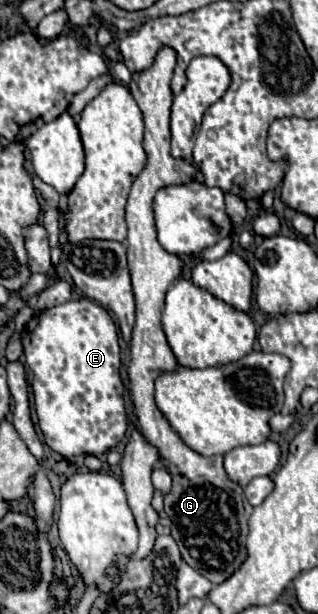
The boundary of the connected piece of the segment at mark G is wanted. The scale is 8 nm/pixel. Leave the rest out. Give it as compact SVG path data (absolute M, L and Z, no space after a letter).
M161 46L153 58L153 64L143 70L135 72L129 90L143 112L145 122L145 138L143 148L147 154L145 168L135 178L131 192L129 192L129 210L125 206L125 222L127 222L127 260L129 272L133 282L133 294L137 304L137 322L133 326L131 338L131 352L129 352L129 380L131 380L131 400L137 412L137 422L141 424L141 432L145 438L159 448L161 458L169 462L169 472L173 476L171 494L165 496L165 512L171 520L171 536L175 538L181 556L187 560L189 566L197 568L207 580L213 584L221 584L227 580L245 560L245 538L247 538L247 520L253 512L251 504L245 500L243 488L229 480L223 468L223 456L201 456L193 452L183 440L169 428L169 422L161 416L159 408L153 400L153 382L161 372L177 368L177 360L167 344L167 338L161 328L161 310L165 304L167 288L179 278L183 270L183 262L165 252L157 242L157 232L153 224L153 196L157 188L169 184L187 184L195 178L193 164L179 164L169 154L169 114L171 114L171 76L177 62L177 54L169 46Z

